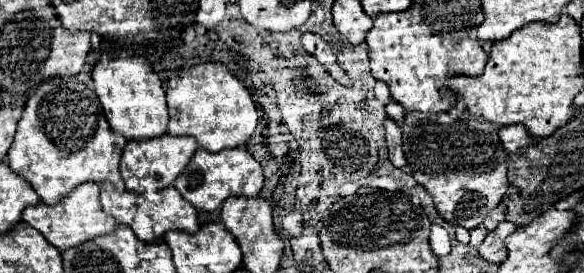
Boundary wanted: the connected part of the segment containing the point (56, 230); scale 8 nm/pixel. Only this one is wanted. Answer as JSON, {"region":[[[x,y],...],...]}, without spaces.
{"region":[[[83,183],[79,189],[75,189],[75,193],[71,193],[71,197],[65,197],[55,207],[41,205],[41,203],[35,207],[27,207],[23,211],[23,221],[29,223],[31,227],[35,227],[37,231],[41,231],[43,237],[51,245],[55,245],[59,251],[65,251],[69,247],[77,247],[83,241],[91,241],[101,235],[109,235],[117,229],[117,221],[113,217],[105,215],[101,209],[99,185],[95,185],[95,183]]]}

